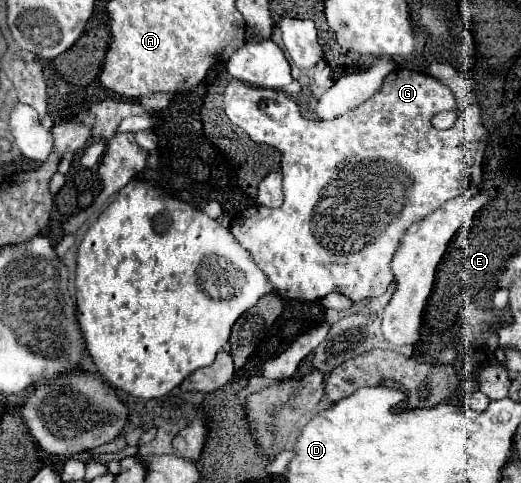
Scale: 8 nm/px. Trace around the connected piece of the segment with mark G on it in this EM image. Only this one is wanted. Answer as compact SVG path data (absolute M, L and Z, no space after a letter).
M398 69L392 71L390 75L386 75L380 91L376 91L368 101L364 101L362 105L350 109L348 113L330 119L330 121L322 121L322 119L304 119L300 115L298 105L284 93L278 89L262 89L262 87L254 87L254 85L246 85L242 81L230 81L224 89L224 111L228 115L228 119L238 125L242 131L248 133L248 137L254 143L266 143L272 145L274 149L278 149L282 153L282 177L284 177L284 203L278 209L270 209L270 207L262 207L262 205L252 205L246 211L238 213L232 221L230 231L234 233L236 241L246 247L252 257L256 259L258 267L266 273L266 277L272 281L274 289L278 291L280 297L286 299L300 299L300 301L318 301L322 297L326 297L328 293L342 293L346 297L350 297L354 303L362 301L362 299L370 299L370 297L378 297L382 295L388 285L392 283L392 275L390 275L390 257L394 255L394 247L398 247L402 235L406 233L406 229L424 219L428 213L432 213L436 207L440 207L442 203L446 203L448 199L454 199L458 195L462 195L470 185L473 173L484 172L484 157L486 157L486 147L488 147L488 131L482 125L480 117L474 117L468 111L462 111L458 107L458 99L454 95L452 89L448 89L444 83L440 83L438 79L430 77L430 75L422 75L418 71L408 71L408 69Z

